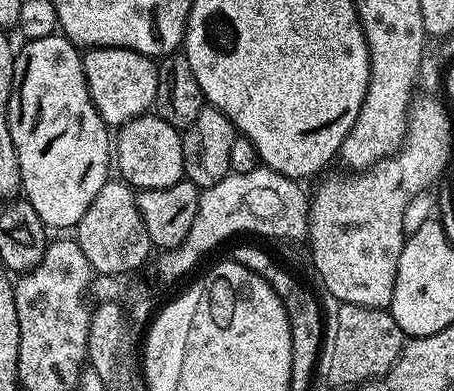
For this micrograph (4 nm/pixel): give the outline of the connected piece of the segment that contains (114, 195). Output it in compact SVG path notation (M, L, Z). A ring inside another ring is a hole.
M120 178L106 180L103 190L95 194L95 202L87 206L87 214L79 218L75 239L79 250L87 254L87 262L91 262L94 273L125 276L133 274L151 253L147 226L143 222L143 214L139 214L134 189Z

